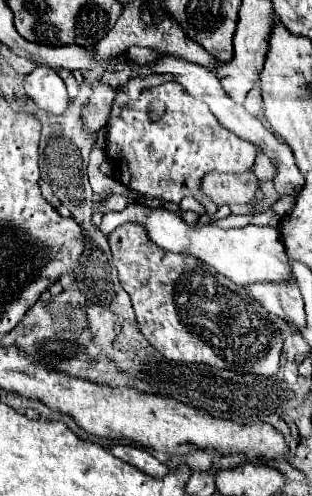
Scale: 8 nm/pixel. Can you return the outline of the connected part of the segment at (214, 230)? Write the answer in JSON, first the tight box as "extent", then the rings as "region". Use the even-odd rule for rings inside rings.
{"extent":[101,203,291,285],"region":[[[143,203],[127,205],[123,211],[107,211],[101,221],[101,233],[109,235],[117,227],[125,223],[139,223],[145,227],[149,239],[173,253],[193,255],[201,263],[213,267],[219,275],[231,279],[237,285],[251,285],[251,283],[277,283],[277,281],[291,281],[291,267],[287,263],[285,247],[281,243],[281,233],[275,227],[257,227],[245,225],[241,229],[221,229],[213,223],[209,225],[191,225],[181,219],[179,211],[169,211],[163,207],[147,207]]]}

